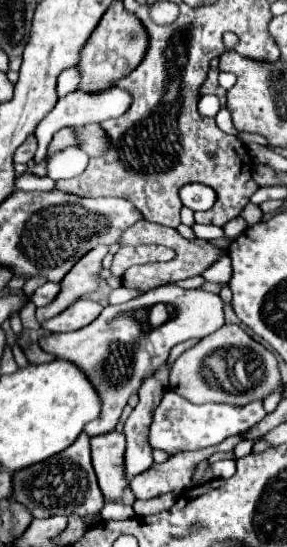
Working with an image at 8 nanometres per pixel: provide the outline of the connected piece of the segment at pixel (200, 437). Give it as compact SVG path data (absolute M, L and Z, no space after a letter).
M166 391L160 405L154 409L150 425L150 447L166 451L170 457L182 451L198 451L222 443L226 437L238 435L254 427L266 417L262 401L250 401L244 407L226 405L226 403L204 403L196 405L186 401L174 391Z

